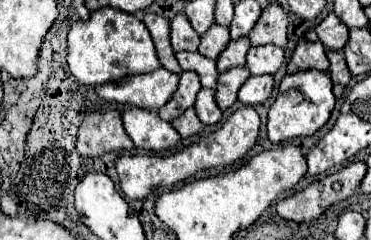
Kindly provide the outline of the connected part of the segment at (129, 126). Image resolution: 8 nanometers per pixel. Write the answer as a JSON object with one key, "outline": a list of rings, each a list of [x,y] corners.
{"outline":[[[128,109],[122,113],[124,119],[124,129],[134,141],[136,147],[144,151],[166,151],[172,149],[180,135],[176,129],[162,121],[156,111],[146,111],[146,109]]]}

